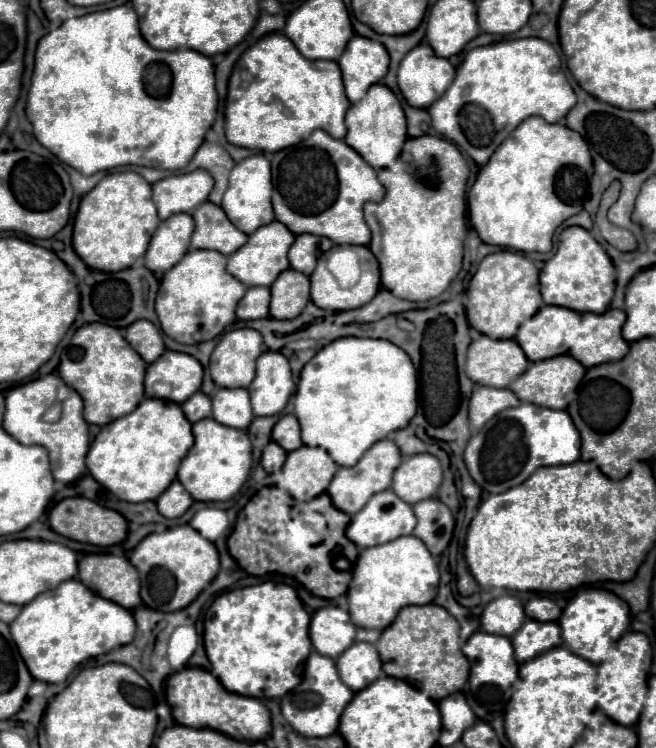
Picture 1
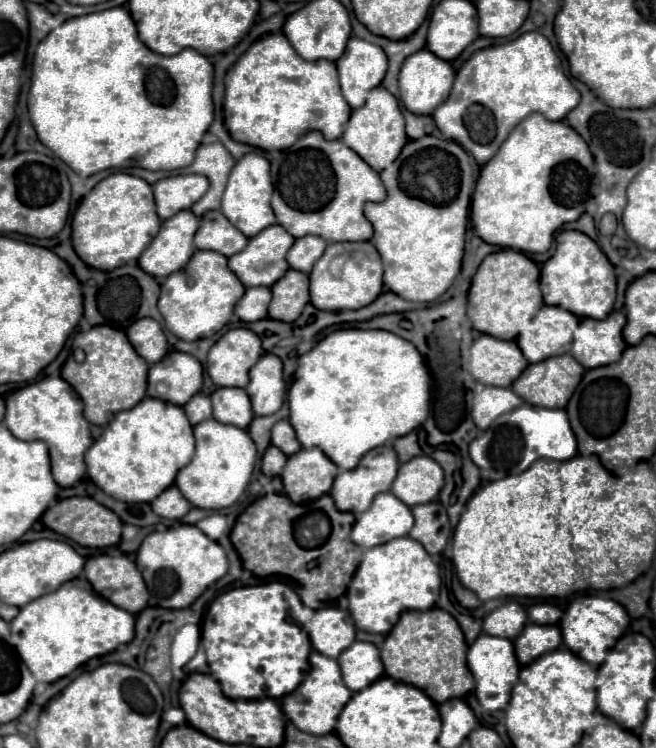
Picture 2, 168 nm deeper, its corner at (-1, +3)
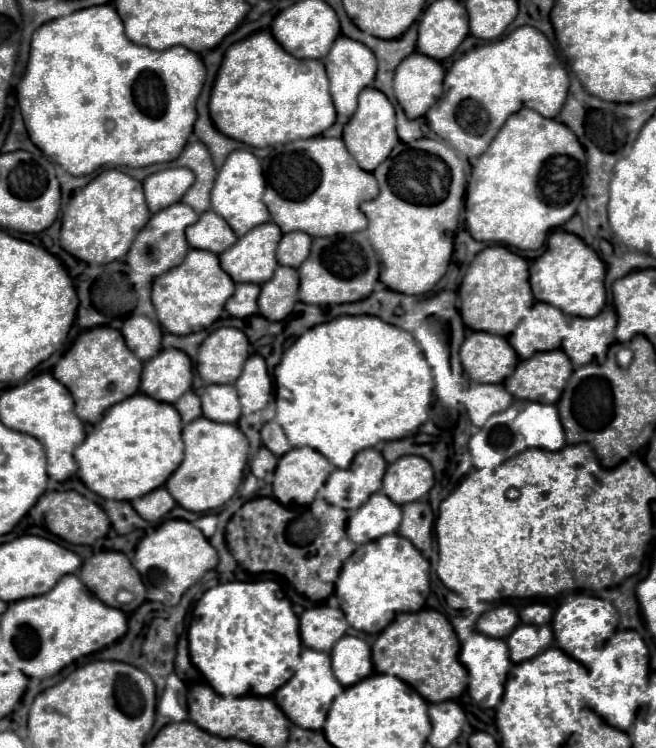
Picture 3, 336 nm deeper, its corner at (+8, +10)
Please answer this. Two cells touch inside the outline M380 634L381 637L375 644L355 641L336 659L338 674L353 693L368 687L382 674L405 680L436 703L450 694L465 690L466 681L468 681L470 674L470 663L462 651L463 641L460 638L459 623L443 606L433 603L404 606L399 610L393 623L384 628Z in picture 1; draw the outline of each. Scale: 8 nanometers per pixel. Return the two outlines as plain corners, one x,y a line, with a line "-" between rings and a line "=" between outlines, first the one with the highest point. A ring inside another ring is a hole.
433,603
404,606
399,610
393,623
384,628
380,634
381,637
374,646
383,662
384,675
405,680
436,703
450,694
465,690
470,674
470,663
462,651
463,641
460,638
459,623
443,606
=
355,641
336,659
336,666
343,683
353,693
378,680
383,674
383,662
373,643

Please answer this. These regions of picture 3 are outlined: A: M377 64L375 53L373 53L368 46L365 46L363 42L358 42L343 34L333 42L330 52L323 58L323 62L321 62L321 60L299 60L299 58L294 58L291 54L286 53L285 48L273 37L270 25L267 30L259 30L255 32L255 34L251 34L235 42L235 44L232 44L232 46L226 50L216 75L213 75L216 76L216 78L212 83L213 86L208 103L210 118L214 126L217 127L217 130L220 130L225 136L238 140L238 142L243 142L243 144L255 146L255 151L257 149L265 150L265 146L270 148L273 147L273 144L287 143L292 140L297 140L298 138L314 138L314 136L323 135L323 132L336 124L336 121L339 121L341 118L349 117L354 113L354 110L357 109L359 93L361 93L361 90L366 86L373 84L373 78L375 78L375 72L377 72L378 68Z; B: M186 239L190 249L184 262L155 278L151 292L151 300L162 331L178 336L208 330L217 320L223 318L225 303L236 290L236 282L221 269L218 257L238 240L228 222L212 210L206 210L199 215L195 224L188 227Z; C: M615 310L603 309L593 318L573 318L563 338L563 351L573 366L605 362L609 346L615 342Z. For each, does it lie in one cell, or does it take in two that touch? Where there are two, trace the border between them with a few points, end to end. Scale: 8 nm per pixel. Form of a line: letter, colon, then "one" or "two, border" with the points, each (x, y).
A: two, border (323, 62), (322, 64), (329, 82), (329, 93), (332, 103), (340, 118)
B: two, border (190, 249), (193, 247), (208, 249), (217, 255)
C: one

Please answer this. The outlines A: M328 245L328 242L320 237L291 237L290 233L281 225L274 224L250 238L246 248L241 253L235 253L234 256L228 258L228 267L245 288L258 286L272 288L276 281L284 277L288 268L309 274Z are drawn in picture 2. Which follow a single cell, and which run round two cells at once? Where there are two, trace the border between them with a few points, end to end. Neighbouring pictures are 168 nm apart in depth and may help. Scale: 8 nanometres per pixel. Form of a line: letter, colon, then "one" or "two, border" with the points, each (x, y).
A: two, border (295, 238), (285, 254), (285, 261), (289, 267)

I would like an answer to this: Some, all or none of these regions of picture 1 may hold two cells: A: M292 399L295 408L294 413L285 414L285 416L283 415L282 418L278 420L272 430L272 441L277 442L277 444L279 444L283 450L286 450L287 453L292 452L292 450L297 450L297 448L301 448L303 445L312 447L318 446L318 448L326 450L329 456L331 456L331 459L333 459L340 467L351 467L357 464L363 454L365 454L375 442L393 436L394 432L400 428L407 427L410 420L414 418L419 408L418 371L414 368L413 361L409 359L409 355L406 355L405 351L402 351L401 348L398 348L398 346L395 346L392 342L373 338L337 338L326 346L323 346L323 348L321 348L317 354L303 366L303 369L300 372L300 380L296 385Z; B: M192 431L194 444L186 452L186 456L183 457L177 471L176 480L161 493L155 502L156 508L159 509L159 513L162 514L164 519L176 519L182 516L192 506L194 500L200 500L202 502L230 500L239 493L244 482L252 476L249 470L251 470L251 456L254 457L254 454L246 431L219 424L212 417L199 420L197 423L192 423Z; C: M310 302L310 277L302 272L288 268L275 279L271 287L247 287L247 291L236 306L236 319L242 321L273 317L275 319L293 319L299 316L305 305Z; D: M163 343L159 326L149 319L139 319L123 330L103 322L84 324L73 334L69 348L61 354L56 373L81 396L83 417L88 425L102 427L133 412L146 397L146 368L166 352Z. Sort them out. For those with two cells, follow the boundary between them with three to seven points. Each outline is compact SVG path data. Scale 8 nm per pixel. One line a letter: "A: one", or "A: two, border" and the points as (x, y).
A: two, border (294, 413), (299, 424), (301, 441), (304, 444)
B: two, border (176, 480), (180, 481), (184, 489), (194, 499)
C: two, border (270, 287), (269, 302), (270, 316)
D: two, border (123, 330), (122, 334), (126, 342), (147, 364)

